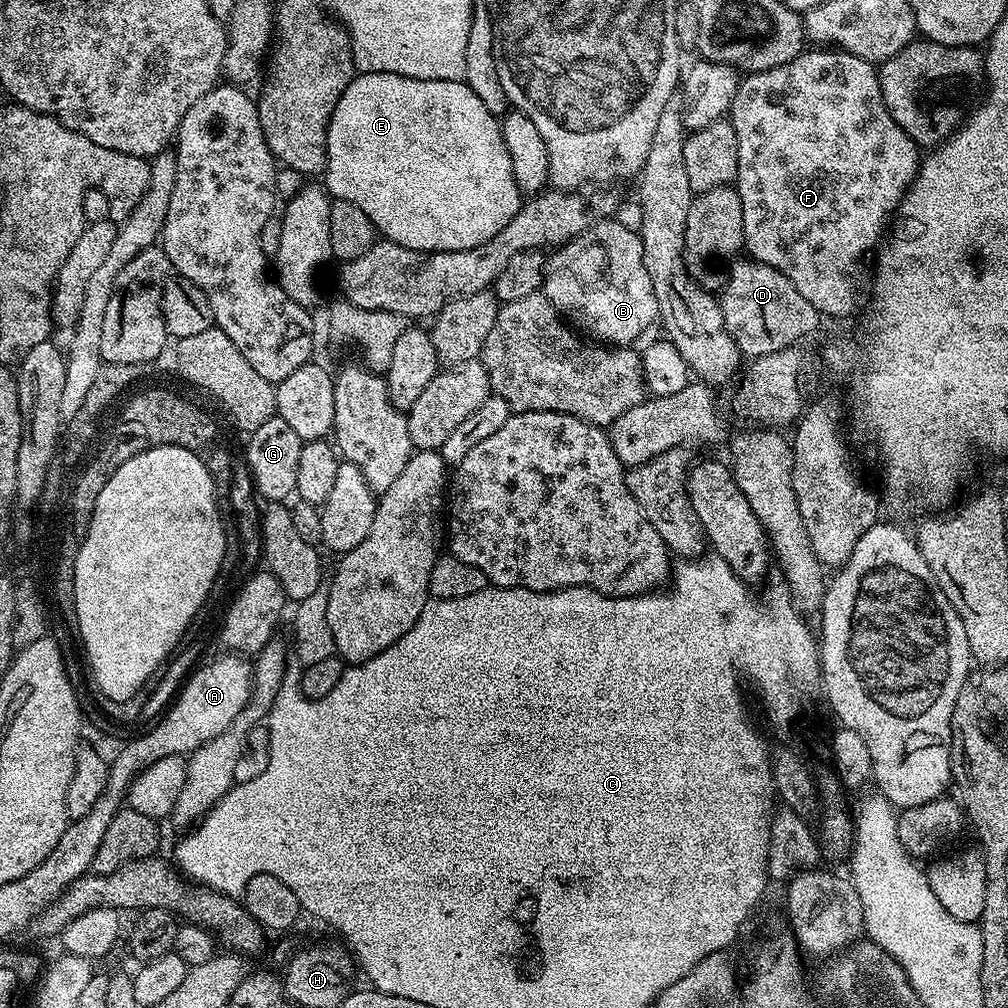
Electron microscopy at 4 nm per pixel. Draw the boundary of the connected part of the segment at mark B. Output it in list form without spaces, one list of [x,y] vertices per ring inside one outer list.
[[[608,218],[601,224],[593,223],[582,235],[553,251],[546,260],[542,291],[569,325],[575,326],[581,333],[589,332],[584,334],[608,346],[635,345],[635,340],[652,323],[655,325],[660,315],[658,298],[654,298],[654,286],[650,286],[650,274],[646,274],[646,266],[642,266],[640,237],[626,230],[626,226],[622,226],[615,218]]]

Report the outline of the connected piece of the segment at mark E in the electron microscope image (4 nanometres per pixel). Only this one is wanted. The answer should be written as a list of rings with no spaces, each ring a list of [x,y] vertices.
[[[364,70],[353,76],[342,98],[338,98],[338,106],[334,106],[334,114],[328,127],[328,167],[322,173],[322,180],[335,199],[357,204],[383,239],[423,252],[470,250],[470,246],[482,246],[482,242],[490,242],[490,238],[494,238],[494,234],[498,234],[498,230],[502,230],[502,226],[506,226],[506,222],[510,222],[510,218],[518,214],[522,203],[522,193],[518,182],[514,180],[514,166],[510,166],[510,153],[506,151],[500,125],[498,117],[490,114],[486,106],[482,106],[478,94],[474,94],[474,90],[470,90],[470,86],[463,80],[423,80],[406,78],[403,74],[393,72]]]

